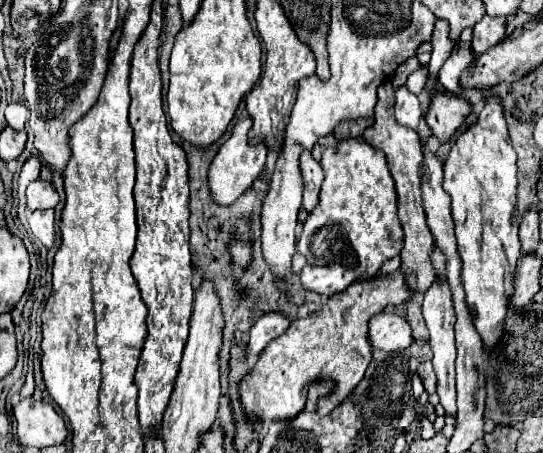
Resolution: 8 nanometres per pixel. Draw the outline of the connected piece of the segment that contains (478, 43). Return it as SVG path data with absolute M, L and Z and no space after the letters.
M483 16L475 26L473 26L473 42L471 48L475 54L483 54L487 48L499 44L499 40L503 40L505 36L505 16L499 18L491 18L491 16Z

